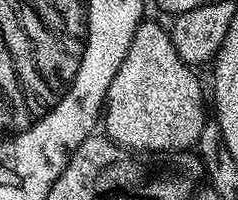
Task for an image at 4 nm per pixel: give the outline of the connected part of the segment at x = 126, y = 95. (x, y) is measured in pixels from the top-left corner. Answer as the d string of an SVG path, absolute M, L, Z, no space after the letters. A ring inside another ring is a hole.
M143 22L128 46L128 54L124 54L124 62L116 70L112 78L112 86L108 86L104 101L105 135L122 144L125 148L133 148L135 152L180 152L190 150L197 145L202 127L208 123L208 108L202 105L202 84L191 65L186 64L176 54L176 46L170 41L170 33L158 24Z

